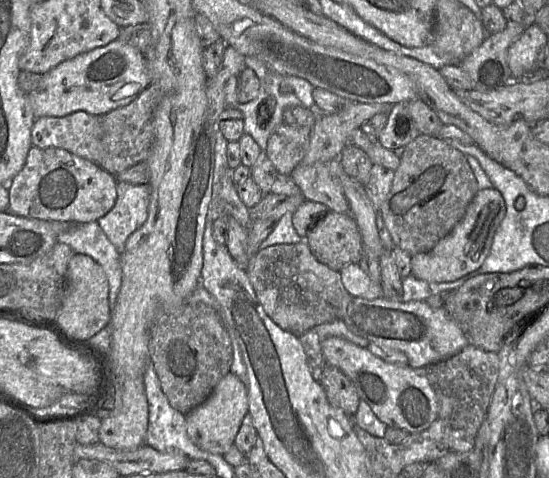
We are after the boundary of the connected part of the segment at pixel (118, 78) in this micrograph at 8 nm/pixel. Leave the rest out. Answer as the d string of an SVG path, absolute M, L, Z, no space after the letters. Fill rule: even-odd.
M119 40L95 48L66 60L42 76L38 87L28 93L35 118L43 116L63 117L75 112L104 115L114 109L130 104L150 84L150 78L143 53Z

